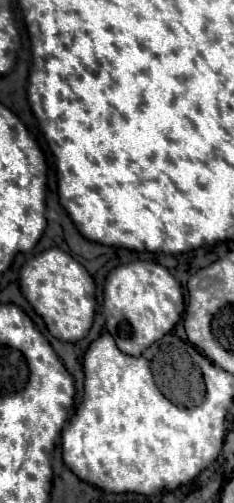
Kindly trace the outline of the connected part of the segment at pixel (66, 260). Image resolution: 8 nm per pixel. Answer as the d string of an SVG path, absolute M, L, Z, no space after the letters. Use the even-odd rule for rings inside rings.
M49 248L21 268L21 292L43 318L51 336L61 342L77 342L87 336L95 316L95 282L89 272L59 248Z

